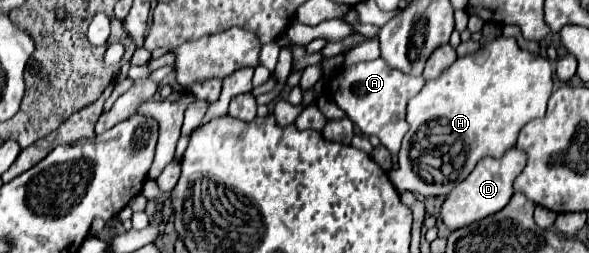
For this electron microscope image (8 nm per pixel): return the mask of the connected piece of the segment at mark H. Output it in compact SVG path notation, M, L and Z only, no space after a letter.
M501 36L489 40L475 54L457 58L457 62L443 76L439 76L433 82L427 82L423 90L409 100L409 132L405 134L401 144L399 168L389 172L389 178L395 184L397 192L411 190L421 196L445 196L447 192L451 192L451 188L455 188L455 184L459 184L463 178L471 174L471 170L481 158L501 158L507 150L511 150L517 142L521 128L529 120L543 116L551 92L553 70L549 60L519 48L515 38Z

